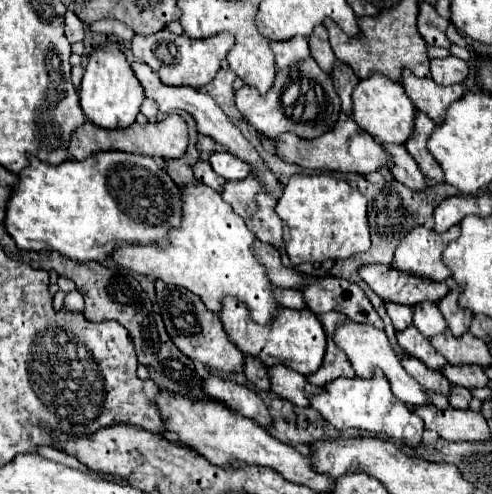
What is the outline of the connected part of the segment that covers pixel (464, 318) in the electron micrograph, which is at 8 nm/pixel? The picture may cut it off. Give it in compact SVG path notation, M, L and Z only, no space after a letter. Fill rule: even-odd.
M458 286L450 290L450 294L446 294L446 298L442 298L442 302L438 302L440 312L446 318L446 326L452 330L454 336L460 336L468 330L470 322L472 322L472 314L470 310L460 310L458 306Z

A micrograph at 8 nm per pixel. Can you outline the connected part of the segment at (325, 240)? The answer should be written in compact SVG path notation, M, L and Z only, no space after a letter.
M294 174L284 186L276 214L284 224L284 246L290 262L324 262L350 258L370 248L370 230L366 218L366 198L352 190L348 182L330 174Z

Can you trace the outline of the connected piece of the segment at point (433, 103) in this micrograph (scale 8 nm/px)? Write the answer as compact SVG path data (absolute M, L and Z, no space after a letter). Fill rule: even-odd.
M410 70L402 72L402 86L408 94L408 98L414 102L418 110L428 114L436 124L444 122L446 110L452 102L460 100L462 94L466 92L462 84L452 84L452 86L440 86L436 84L430 76L418 78Z

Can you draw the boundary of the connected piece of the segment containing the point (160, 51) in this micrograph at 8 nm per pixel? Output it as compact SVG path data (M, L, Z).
M164 28L156 34L150 34L150 36L136 36L132 40L132 54L136 60L146 62L160 76L160 80L168 86L202 88L214 80L216 72L222 66L222 60L226 58L226 54L232 46L234 46L232 34L214 34L210 38L192 40L186 34L176 36Z

